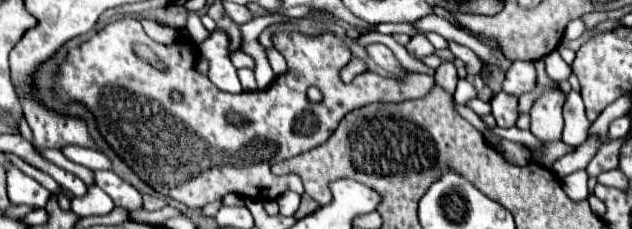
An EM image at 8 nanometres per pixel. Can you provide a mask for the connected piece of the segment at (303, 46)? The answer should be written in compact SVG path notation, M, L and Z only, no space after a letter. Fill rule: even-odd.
M128 17L114 21L106 25L102 31L98 31L92 39L82 43L82 47L72 49L68 53L68 61L62 67L62 73L58 77L58 91L64 101L82 101L90 107L90 111L98 119L98 127L106 141L112 145L112 149L148 183L154 187L156 193L174 197L188 207L204 207L206 203L218 199L226 193L238 193L250 199L266 201L276 199L284 191L296 191L304 193L302 181L278 181L278 177L270 171L270 165L288 157L294 157L298 153L304 153L312 147L318 147L324 143L338 127L342 117L358 107L364 107L368 103L384 101L384 103L398 103L406 99L422 99L426 97L434 83L434 77L420 75L420 73L404 73L402 77L380 77L376 73L362 73L352 83L342 83L338 77L338 69L344 67L350 61L350 51L346 45L326 33L320 37L306 37L300 33L276 33L274 35L274 47L286 57L288 61L288 73L282 77L276 77L272 85L264 91L244 91L238 95L222 93L216 87L212 87L212 81L196 71L196 57L198 49L194 43L186 39L178 39L172 47L164 47L160 43L154 43L142 29L142 23ZM134 45L146 45L150 47L162 63L166 63L166 71L158 71L142 57L134 55ZM314 85L322 93L320 103L310 103L306 89ZM178 89L182 91L184 99L182 103L170 101L170 91ZM228 113L238 113L244 117L242 125L232 125L228 121Z

